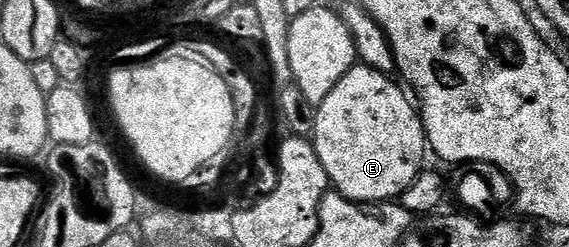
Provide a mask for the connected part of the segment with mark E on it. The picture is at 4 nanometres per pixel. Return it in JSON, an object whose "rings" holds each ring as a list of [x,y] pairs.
{"rings":[[[353,66],[315,109],[316,153],[331,187],[358,204],[395,201],[422,171],[424,124],[409,93],[392,79],[372,68]]]}

